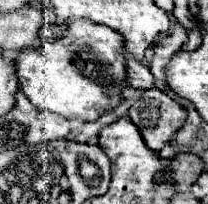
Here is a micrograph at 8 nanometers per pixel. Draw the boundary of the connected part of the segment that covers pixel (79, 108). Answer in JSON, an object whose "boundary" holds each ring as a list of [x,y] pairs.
{"boundary":[[[72,18],[62,38],[22,50],[16,58],[16,68],[22,92],[38,110],[54,112],[76,122],[92,122],[112,112],[124,100],[128,86],[124,58],[126,42],[122,42],[118,30],[86,18]]]}

